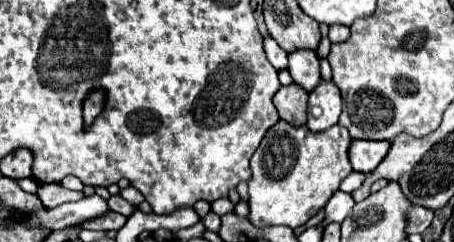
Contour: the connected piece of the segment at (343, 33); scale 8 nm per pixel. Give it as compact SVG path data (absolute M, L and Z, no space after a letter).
M341 24L329 26L329 40L331 40L333 44L345 42L347 38L349 38L349 28L347 28L347 26L341 26Z

